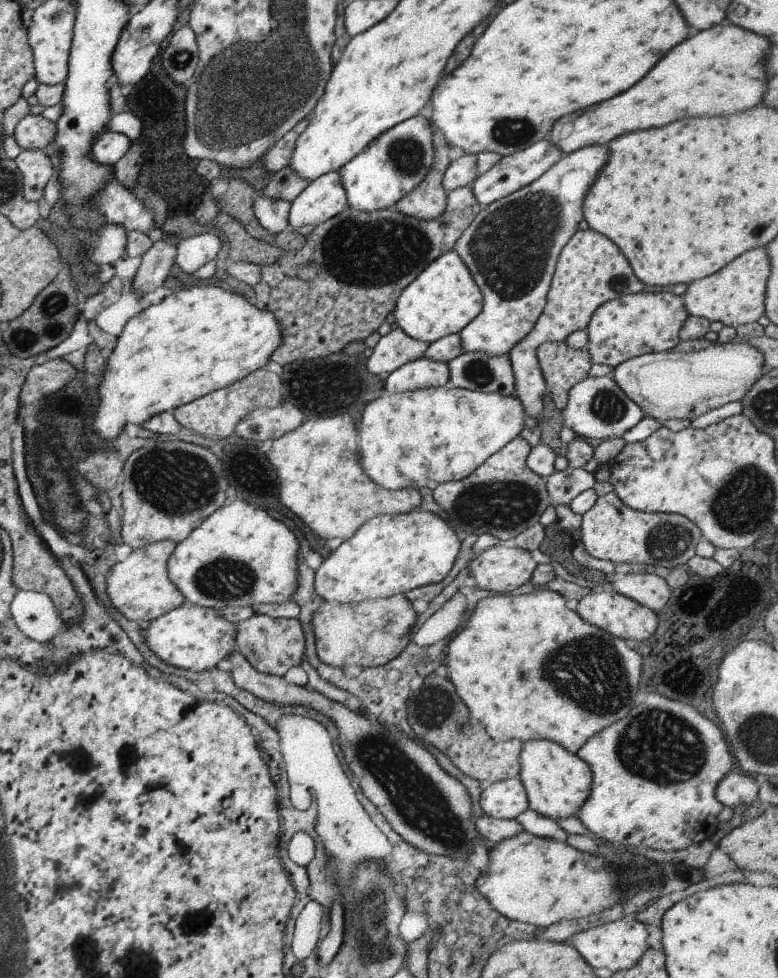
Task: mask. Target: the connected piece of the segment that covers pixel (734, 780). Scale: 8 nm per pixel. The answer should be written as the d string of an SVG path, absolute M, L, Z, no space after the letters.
M736 766L717 782L715 788L715 800L723 806L731 808L739 807L739 804L747 806L757 803L757 781L749 775L742 773Z

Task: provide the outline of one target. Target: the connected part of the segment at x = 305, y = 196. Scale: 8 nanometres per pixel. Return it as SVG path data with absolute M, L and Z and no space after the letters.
M329 171L309 182L291 202L289 229L317 226L348 207L338 171Z

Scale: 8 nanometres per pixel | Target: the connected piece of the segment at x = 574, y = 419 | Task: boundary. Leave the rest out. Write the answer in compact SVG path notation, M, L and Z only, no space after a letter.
M607 376L585 377L568 392L568 401L561 410L563 425L571 428L576 436L589 440L618 439L629 428L644 418L643 411Z

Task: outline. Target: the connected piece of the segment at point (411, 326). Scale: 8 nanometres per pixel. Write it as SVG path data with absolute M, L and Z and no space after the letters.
M451 250L430 262L397 296L392 314L401 330L429 344L465 328L482 309L483 297L462 258Z

